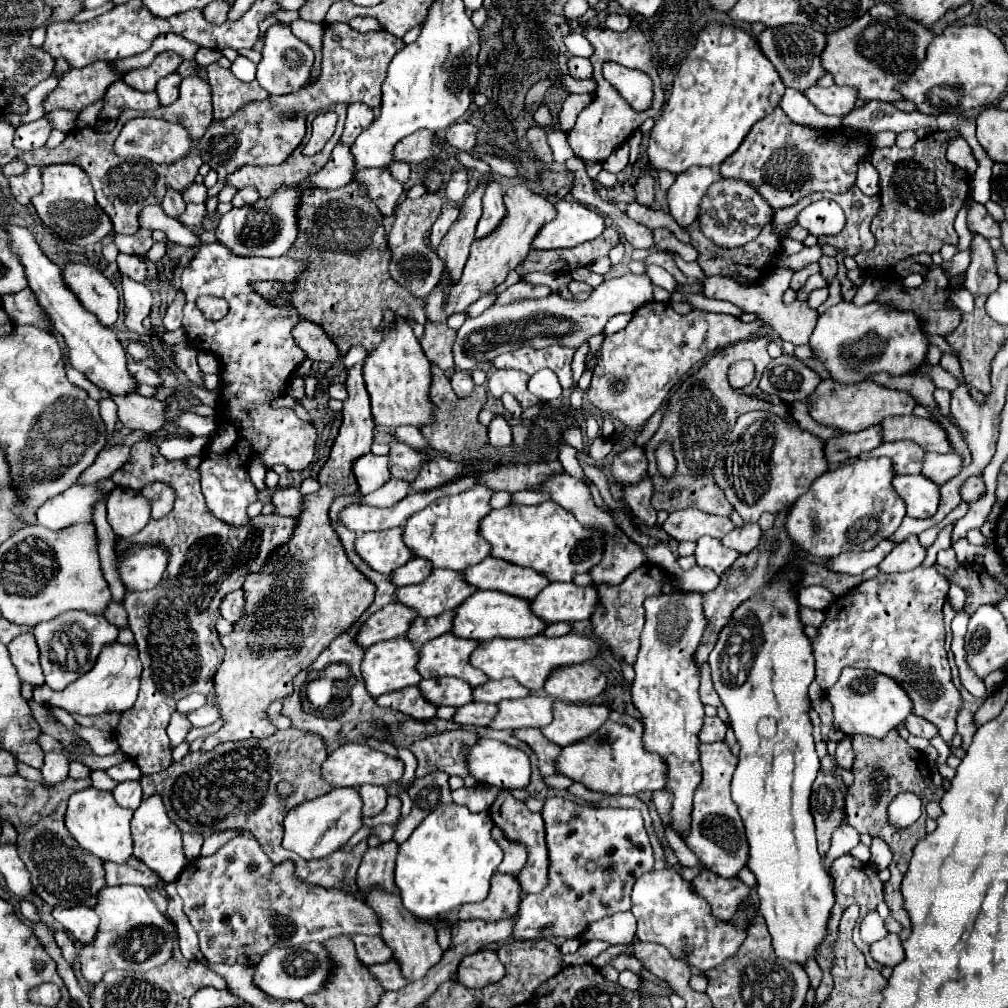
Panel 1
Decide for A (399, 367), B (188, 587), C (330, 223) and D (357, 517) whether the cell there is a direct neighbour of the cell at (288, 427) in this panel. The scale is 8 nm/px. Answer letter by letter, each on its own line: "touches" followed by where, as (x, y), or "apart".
A: apart
B: touches (210, 508)
C: touches (296, 283)
D: apart

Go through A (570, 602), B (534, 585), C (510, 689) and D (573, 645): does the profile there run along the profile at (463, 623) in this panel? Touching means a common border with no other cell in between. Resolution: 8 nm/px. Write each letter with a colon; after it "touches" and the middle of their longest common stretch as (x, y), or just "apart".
A: touches (535, 614)
B: touches (504, 594)
C: apart
D: touches (510, 638)

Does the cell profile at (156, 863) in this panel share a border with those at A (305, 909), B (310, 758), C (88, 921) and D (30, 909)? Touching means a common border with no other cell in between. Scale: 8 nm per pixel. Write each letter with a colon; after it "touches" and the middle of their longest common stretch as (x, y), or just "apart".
A: touches (182, 871)
B: touches (165, 811)
C: apart
D: apart

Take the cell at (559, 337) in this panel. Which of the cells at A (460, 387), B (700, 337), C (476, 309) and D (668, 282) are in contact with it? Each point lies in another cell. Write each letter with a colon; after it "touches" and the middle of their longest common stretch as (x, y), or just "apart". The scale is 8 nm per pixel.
A: touches (463, 369)
B: touches (642, 305)
C: touches (480, 313)
D: touches (650, 277)

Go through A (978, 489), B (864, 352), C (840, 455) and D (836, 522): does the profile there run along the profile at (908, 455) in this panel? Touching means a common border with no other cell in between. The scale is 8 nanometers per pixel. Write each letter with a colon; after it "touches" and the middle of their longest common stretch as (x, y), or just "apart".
A: apart
B: apart
C: touches (871, 450)
D: touches (881, 456)

